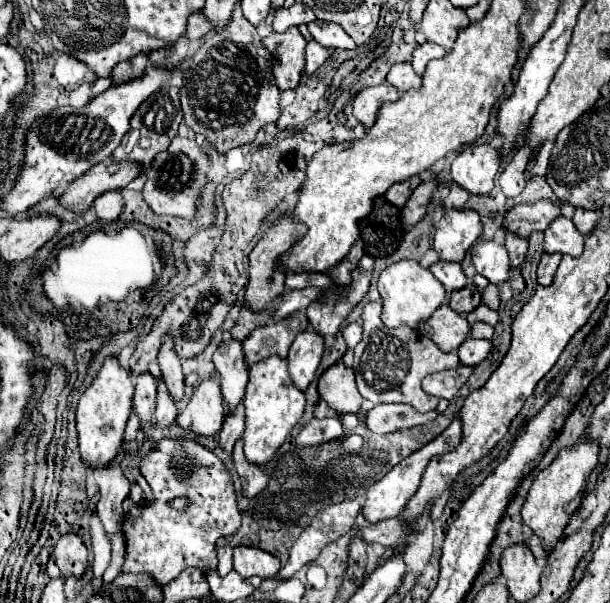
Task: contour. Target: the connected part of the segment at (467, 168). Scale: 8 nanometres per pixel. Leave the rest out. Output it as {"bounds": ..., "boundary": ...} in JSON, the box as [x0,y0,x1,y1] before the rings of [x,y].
{"bounds":[452,144,500,196],"boundary":[[[490,144],[470,146],[452,162],[452,180],[472,196],[490,194],[498,168],[500,160],[496,156],[496,148]]]}

